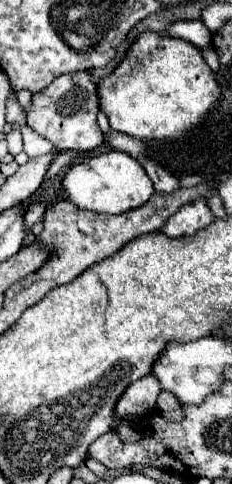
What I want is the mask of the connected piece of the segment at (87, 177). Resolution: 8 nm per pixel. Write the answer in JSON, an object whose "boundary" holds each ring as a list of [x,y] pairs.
{"boundary":[[[107,151],[91,157],[89,163],[71,165],[65,171],[61,185],[67,191],[69,199],[79,209],[95,211],[95,213],[111,213],[111,215],[119,215],[123,211],[143,205],[155,191],[143,167],[133,157],[121,151]]]}

